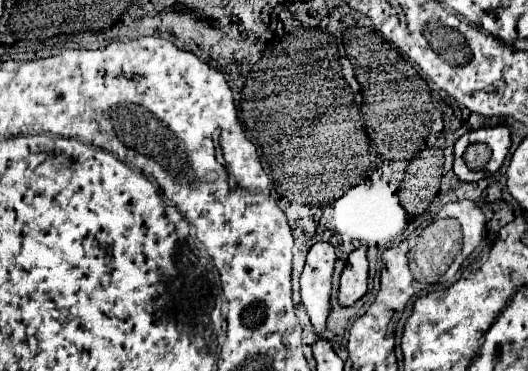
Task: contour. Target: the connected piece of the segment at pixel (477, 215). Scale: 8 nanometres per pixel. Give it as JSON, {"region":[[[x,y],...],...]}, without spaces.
{"region":[[[460,200],[460,202],[446,204],[438,212],[438,218],[458,218],[458,222],[462,222],[462,254],[458,254],[458,262],[454,262],[454,266],[450,266],[450,270],[445,273],[446,282],[452,282],[456,278],[462,262],[470,256],[470,252],[482,240],[484,214],[472,200]]]}

